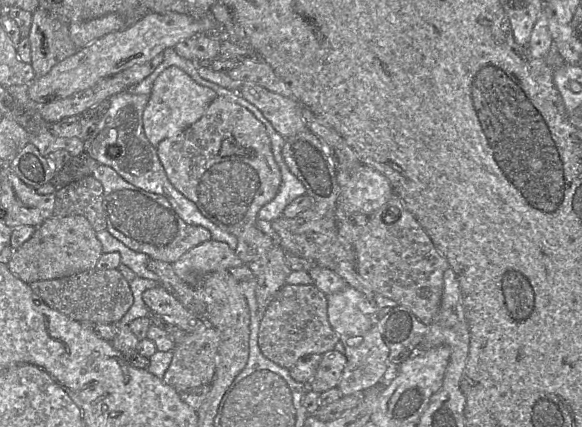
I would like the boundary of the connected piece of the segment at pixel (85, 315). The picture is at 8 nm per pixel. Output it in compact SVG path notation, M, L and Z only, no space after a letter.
M96 268L68 277L28 283L31 290L50 308L84 324L116 324L133 304L129 282L118 269Z

